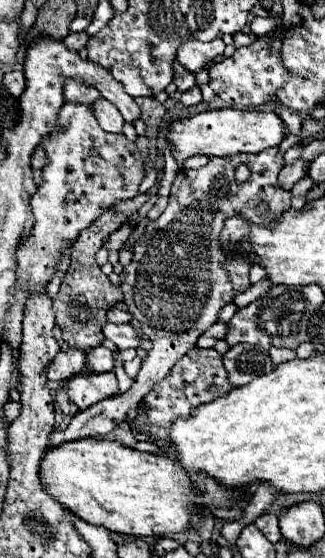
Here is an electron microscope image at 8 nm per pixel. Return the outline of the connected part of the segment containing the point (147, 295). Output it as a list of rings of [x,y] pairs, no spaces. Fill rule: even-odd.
[[[275,147],[257,155],[233,155],[229,159],[211,157],[209,163],[197,171],[181,169],[177,173],[167,209],[159,215],[159,219],[145,227],[143,235],[133,245],[133,261],[121,273],[125,303],[139,319],[147,339],[153,343],[153,349],[147,351],[141,371],[127,393],[117,393],[87,407],[85,411],[79,411],[67,429],[51,435],[47,449],[111,433],[119,423],[127,421],[127,413],[137,409],[143,395],[171,371],[175,361],[195,347],[197,339],[217,321],[221,309],[251,287],[251,255],[247,255],[251,245],[243,241],[233,255],[227,255],[221,247],[219,235],[229,217],[241,217],[249,225],[269,227],[277,215],[291,209],[291,193],[277,187],[277,173],[283,165],[283,155]],[[239,163],[247,163],[253,171],[245,185],[237,185],[233,179],[233,171]],[[261,201],[269,203],[269,215],[257,215],[257,205]]]

